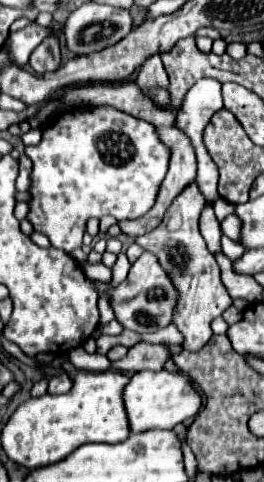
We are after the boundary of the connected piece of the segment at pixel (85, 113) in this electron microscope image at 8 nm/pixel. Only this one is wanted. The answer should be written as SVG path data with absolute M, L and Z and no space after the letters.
M80 106L62 112L44 128L40 144L26 146L24 154L32 160L28 190L30 210L26 220L36 232L48 236L54 248L64 250L66 254L83 246L86 222L90 218L114 216L116 220L122 220L146 214L154 204L158 184L166 176L170 156L168 148L158 140L152 124L110 106Z

